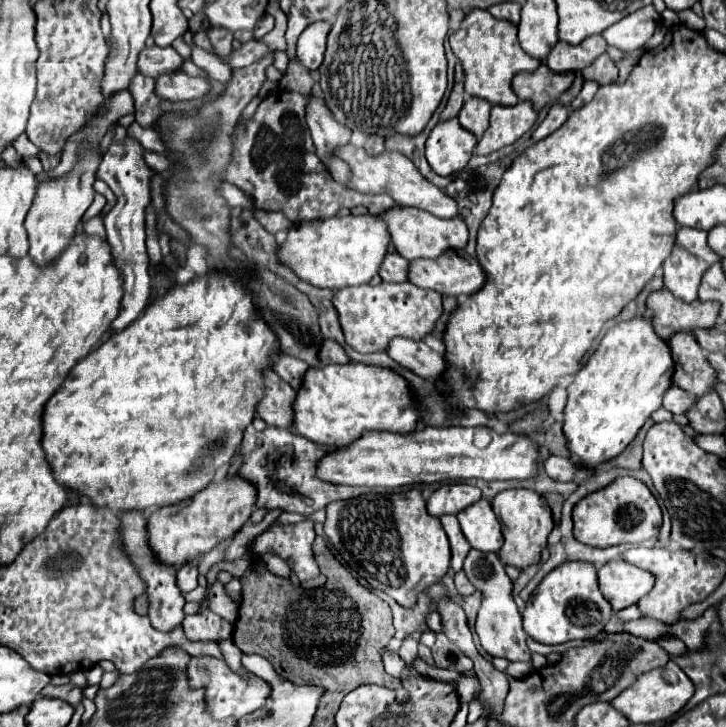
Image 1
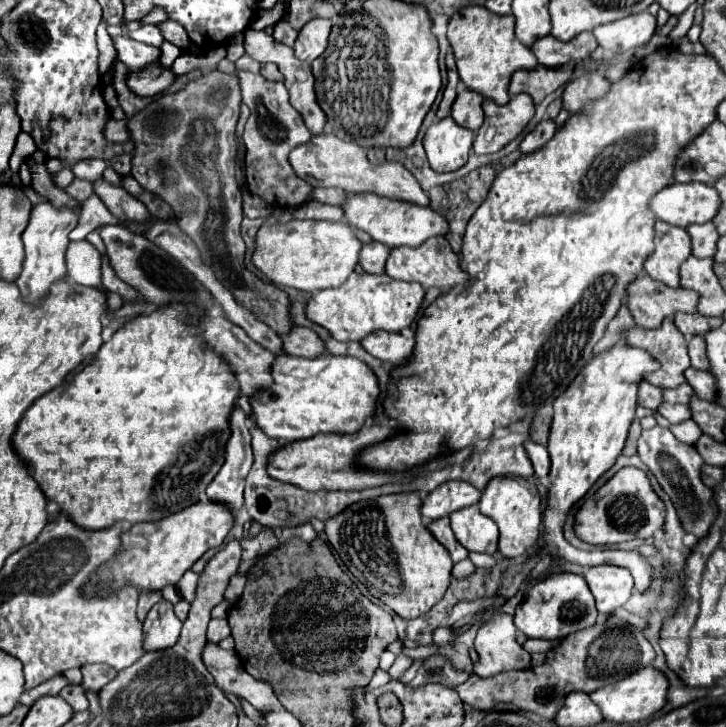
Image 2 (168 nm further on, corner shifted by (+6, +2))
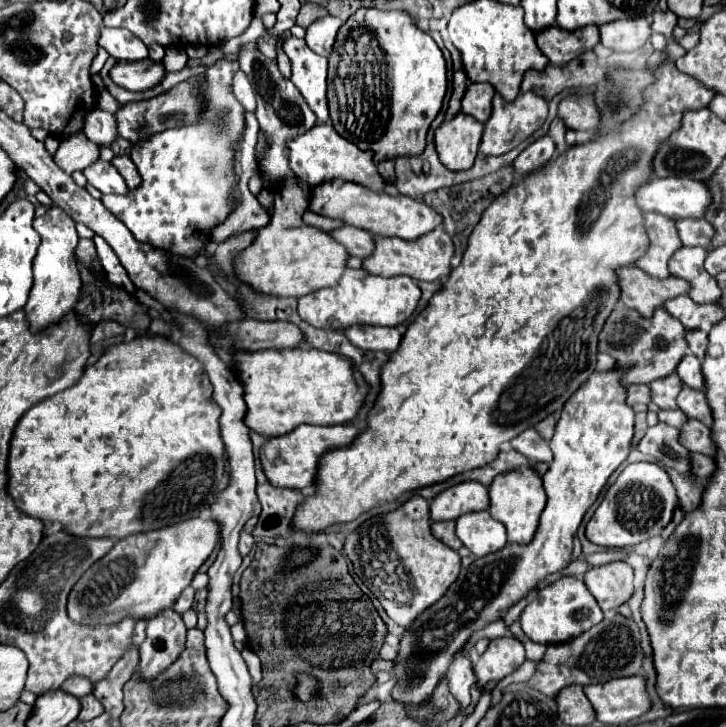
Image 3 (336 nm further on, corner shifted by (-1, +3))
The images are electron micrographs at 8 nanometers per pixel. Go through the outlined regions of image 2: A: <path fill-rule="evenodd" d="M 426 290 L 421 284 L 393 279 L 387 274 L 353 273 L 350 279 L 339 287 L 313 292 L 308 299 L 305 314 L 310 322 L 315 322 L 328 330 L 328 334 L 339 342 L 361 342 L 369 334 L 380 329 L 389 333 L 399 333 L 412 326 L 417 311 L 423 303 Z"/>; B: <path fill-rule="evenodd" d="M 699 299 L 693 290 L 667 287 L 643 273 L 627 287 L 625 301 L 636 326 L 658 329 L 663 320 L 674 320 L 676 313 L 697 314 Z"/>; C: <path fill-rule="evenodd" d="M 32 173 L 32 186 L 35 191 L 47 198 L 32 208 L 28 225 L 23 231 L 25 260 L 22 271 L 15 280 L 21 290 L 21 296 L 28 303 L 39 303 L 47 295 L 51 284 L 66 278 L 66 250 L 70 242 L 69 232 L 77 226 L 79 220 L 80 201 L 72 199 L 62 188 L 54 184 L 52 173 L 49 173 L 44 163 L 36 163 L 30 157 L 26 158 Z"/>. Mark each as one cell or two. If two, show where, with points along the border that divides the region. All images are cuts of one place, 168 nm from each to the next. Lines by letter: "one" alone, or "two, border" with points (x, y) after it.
A: one
B: one
C: two, border (47, 200), (50, 200), (57, 206), (68, 205), (78, 208)

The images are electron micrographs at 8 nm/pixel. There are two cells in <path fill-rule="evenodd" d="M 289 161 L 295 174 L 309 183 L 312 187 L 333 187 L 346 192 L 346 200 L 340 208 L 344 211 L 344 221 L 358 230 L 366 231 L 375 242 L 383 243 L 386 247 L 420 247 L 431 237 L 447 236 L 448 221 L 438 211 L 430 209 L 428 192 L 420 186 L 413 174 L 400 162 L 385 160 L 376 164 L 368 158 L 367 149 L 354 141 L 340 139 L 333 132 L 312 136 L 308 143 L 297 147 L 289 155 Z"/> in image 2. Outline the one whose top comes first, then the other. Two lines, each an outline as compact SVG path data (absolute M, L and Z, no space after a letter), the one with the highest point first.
M333 132L312 136L308 143L297 147L289 155L295 174L312 187L338 188L347 194L375 193L388 199L408 201L422 207L430 206L428 192L400 162L385 160L376 164L368 158L367 149L354 141L340 139Z
M375 193L347 194L346 200L340 205L340 208L344 211L343 219L345 222L358 230L366 231L375 242L383 243L383 245L390 248L402 246L411 248L420 247L427 239L447 236L448 232L447 219L444 219L443 215L438 213L438 211L430 209L430 206L422 207L414 203L408 203L408 201L388 199L388 197L375 195Z

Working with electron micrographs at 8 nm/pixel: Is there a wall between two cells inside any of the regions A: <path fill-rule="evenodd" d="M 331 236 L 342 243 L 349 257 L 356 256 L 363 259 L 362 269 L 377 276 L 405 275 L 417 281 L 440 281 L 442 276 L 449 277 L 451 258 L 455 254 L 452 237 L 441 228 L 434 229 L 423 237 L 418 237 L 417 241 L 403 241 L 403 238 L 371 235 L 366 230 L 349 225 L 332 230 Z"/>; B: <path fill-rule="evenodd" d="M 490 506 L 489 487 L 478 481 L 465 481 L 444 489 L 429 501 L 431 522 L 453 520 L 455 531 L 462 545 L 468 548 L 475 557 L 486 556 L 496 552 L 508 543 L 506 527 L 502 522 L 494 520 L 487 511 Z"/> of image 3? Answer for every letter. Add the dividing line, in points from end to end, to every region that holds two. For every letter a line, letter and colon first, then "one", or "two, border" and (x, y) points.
A: two, border (373, 235), (374, 248), (370, 255), (363, 260)
B: two, border (486, 511), (467, 511), (454, 520)

